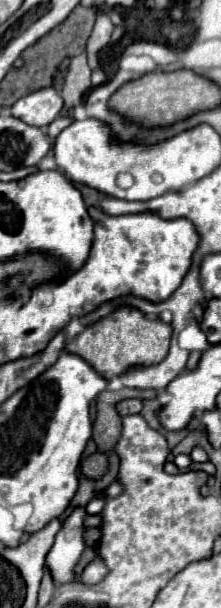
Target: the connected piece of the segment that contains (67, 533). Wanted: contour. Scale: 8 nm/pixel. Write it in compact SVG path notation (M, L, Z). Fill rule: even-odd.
M83 506L71 510L45 558L45 568L55 586L75 582L75 566L85 550L85 516L87 512Z

